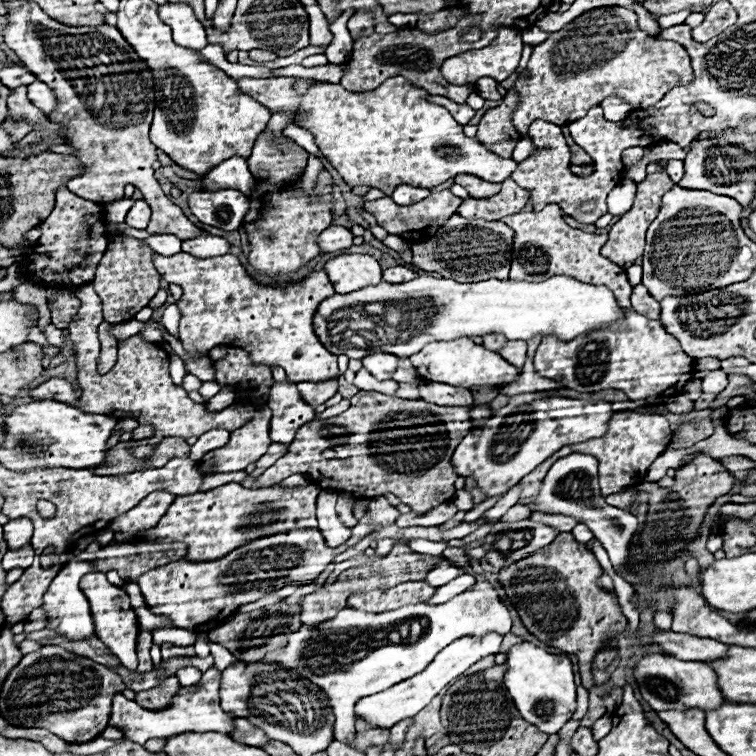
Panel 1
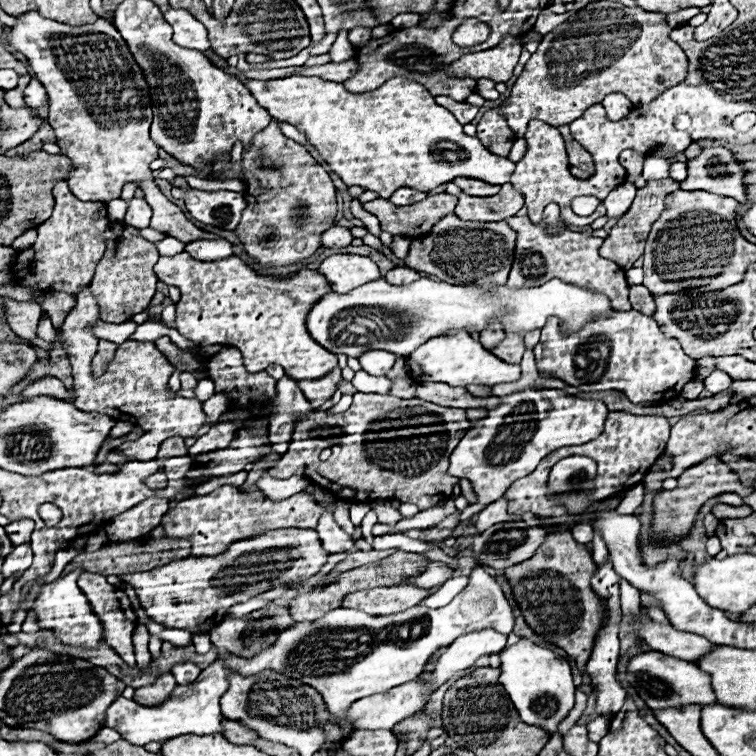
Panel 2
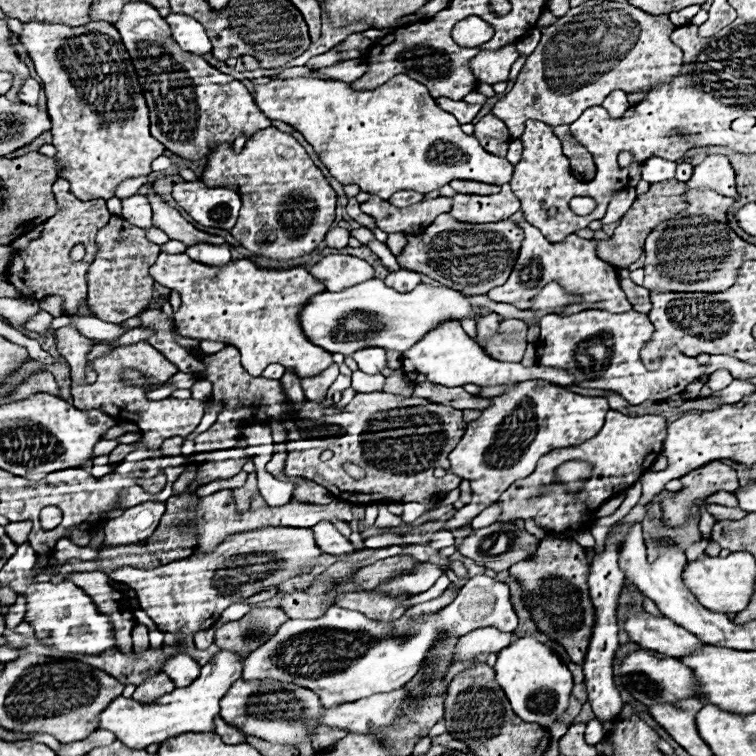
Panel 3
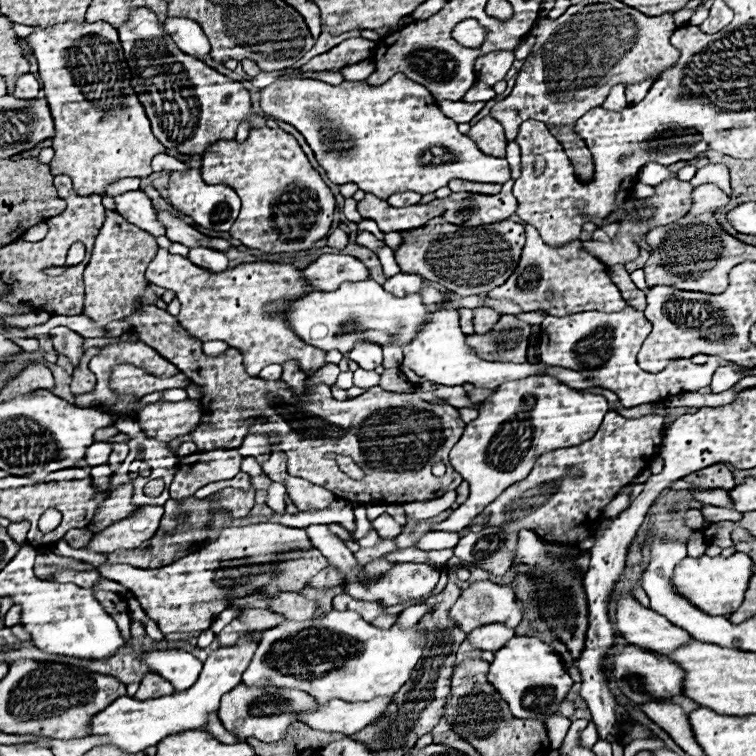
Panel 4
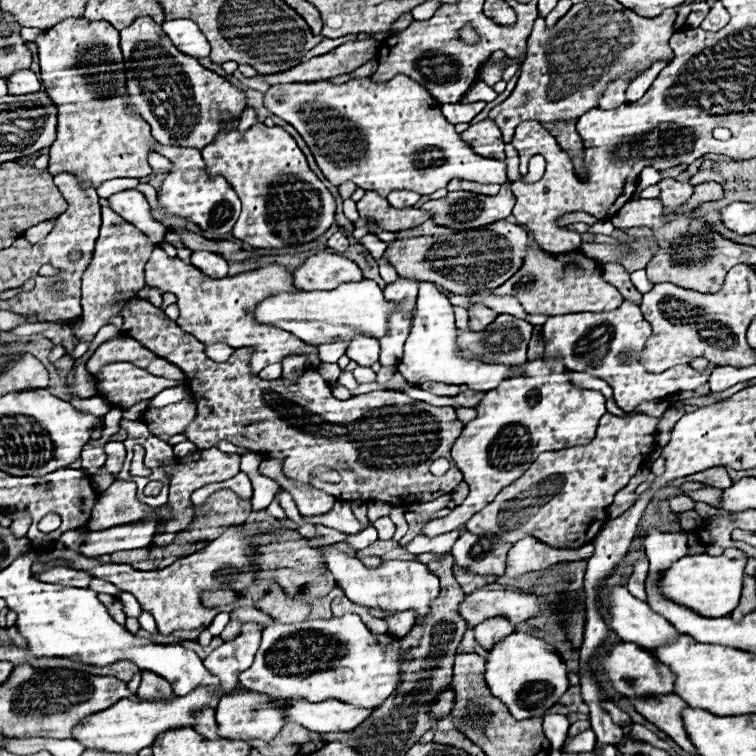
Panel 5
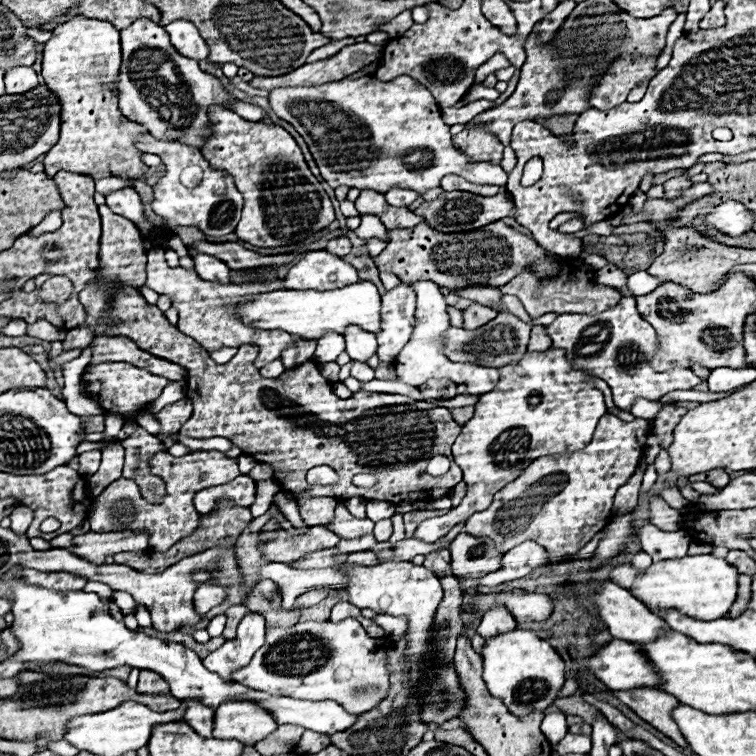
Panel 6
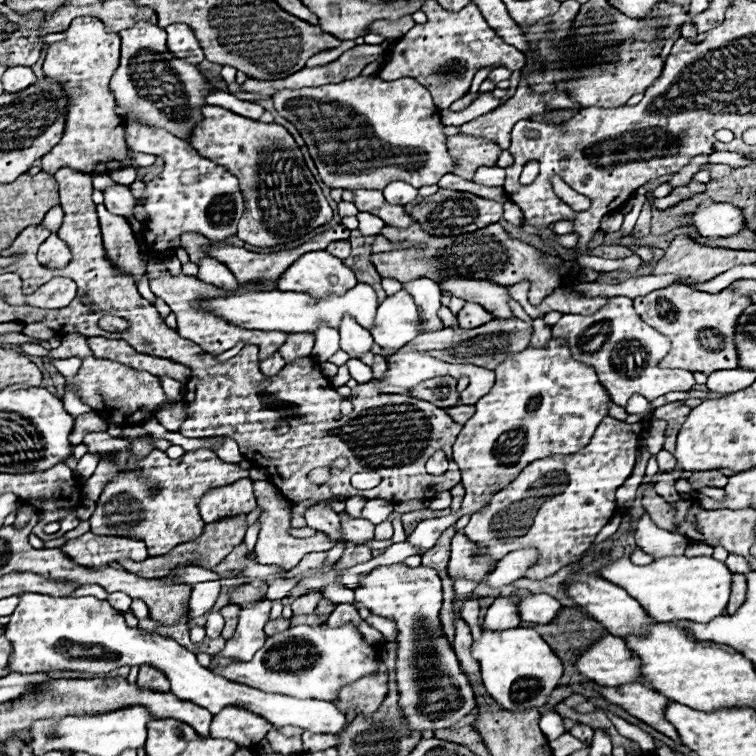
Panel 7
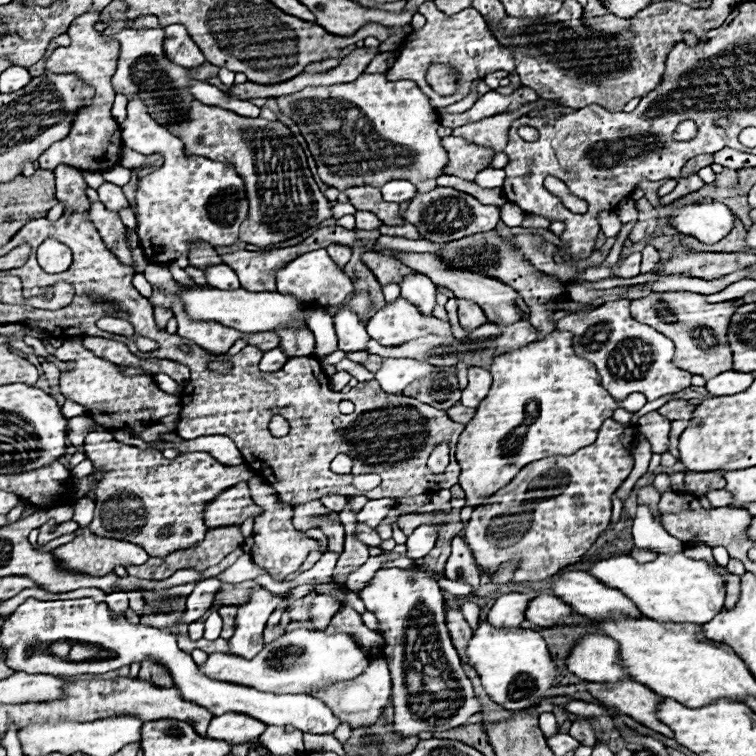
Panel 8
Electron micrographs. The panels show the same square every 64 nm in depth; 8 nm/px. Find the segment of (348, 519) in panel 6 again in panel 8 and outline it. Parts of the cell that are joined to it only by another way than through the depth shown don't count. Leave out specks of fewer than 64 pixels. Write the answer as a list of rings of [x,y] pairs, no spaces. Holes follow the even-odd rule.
[[[362,528],[360,532],[358,532],[358,538],[362,538],[362,542],[366,544],[366,546],[380,546],[382,544],[382,538],[376,534],[376,530],[374,528]]]

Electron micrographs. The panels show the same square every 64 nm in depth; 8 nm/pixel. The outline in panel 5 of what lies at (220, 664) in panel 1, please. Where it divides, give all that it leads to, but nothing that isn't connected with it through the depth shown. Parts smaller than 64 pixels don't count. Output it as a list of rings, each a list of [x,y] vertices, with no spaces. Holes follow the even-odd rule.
[[[474,590],[458,606],[460,616],[466,620],[468,628],[478,626],[484,618],[504,616],[512,624],[520,624],[528,618],[540,616],[544,602],[536,594],[522,594],[514,590]],[[346,614],[342,618],[328,620],[304,620],[298,624],[270,624],[262,632],[260,650],[248,670],[240,672],[240,686],[264,692],[272,698],[304,698],[308,702],[320,702],[336,698],[346,704],[356,704],[358,708],[380,706],[396,688],[400,680],[400,664],[406,654],[400,654],[400,638],[388,634],[372,634],[356,614]]]

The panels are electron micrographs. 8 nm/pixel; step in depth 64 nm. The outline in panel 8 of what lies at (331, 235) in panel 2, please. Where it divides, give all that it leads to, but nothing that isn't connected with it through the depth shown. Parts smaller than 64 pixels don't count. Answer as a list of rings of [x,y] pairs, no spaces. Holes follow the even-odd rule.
[[[328,246],[326,248],[328,250],[328,254],[330,254],[330,258],[340,266],[340,268],[344,268],[346,264],[348,264],[348,248],[346,246]]]

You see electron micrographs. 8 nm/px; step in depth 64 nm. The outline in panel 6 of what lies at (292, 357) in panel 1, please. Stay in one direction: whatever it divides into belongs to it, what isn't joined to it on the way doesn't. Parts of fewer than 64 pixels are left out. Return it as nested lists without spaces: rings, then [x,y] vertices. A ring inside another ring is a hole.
[[[154,248],[148,252],[148,280],[146,280],[146,286],[152,288],[154,292],[158,294],[164,294],[172,300],[172,306],[178,310],[178,330],[190,338],[194,338],[204,350],[208,352],[214,352],[214,350],[220,350],[220,348],[234,348],[234,346],[242,346],[242,344],[254,344],[260,348],[260,366],[256,368],[262,368],[266,366],[268,362],[280,358],[280,352],[288,346],[292,346],[292,334],[284,334],[282,330],[252,330],[248,326],[240,326],[240,322],[236,322],[236,318],[232,318],[232,314],[228,314],[228,302],[240,302],[240,298],[246,298],[246,296],[252,296],[252,294],[260,294],[260,292],[268,292],[268,290],[280,290],[282,288],[282,280],[276,278],[276,276],[270,276],[266,280],[252,280],[252,282],[246,282],[246,284],[218,284],[218,282],[206,282],[206,280],[200,280],[196,272],[192,270],[184,270],[184,268],[170,268],[164,260],[164,248]]]

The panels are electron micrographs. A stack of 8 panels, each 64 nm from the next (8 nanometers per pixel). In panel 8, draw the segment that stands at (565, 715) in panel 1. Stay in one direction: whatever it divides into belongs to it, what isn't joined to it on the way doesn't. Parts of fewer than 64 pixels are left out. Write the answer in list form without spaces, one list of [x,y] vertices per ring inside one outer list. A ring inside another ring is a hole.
[[[480,622],[466,648],[468,664],[478,672],[486,694],[506,710],[524,710],[536,706],[556,678],[556,666],[550,658],[546,642],[534,630],[494,628]]]

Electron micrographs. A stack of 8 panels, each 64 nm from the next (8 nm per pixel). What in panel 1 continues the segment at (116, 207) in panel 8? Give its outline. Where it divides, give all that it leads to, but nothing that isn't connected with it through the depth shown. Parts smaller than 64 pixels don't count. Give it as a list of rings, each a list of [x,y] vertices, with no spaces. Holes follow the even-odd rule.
[[[136,200],[126,216],[126,224],[136,230],[144,230],[148,222],[150,222],[150,206],[144,200]]]

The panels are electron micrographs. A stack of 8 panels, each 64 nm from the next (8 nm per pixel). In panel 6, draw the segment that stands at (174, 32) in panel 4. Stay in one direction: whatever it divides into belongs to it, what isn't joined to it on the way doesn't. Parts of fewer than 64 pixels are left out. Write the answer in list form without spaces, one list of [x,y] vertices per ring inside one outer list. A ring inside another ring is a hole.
[[[185,20],[173,21],[164,27],[170,34],[170,42],[176,48],[178,54],[192,58],[192,60],[204,60],[208,58],[208,46],[200,38],[196,26]]]

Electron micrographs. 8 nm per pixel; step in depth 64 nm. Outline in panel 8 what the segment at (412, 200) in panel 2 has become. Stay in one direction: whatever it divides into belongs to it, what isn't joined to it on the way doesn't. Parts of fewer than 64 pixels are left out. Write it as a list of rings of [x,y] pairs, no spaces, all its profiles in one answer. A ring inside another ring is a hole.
[[[390,180],[380,188],[382,196],[386,202],[408,202],[408,198],[412,198],[412,194],[416,194],[416,186],[408,180]]]

